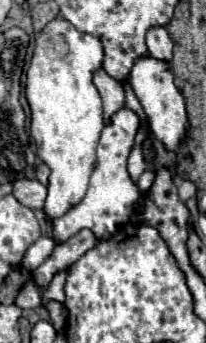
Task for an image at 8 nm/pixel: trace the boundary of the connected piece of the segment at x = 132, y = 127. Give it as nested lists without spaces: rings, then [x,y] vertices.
[[[130,109],[118,111],[118,115],[114,115],[114,119],[112,119],[112,125],[104,127],[100,143],[98,143],[98,163],[92,171],[90,185],[88,185],[84,199],[80,203],[76,203],[74,207],[70,207],[62,217],[46,217],[52,225],[54,239],[58,239],[60,243],[66,243],[72,235],[76,235],[80,229],[86,229],[86,227],[92,229],[98,239],[110,239],[112,235],[118,233],[118,229],[124,223],[128,223],[132,203],[140,195],[136,183],[132,181],[132,177],[126,169],[126,161],[132,151],[138,127],[140,127],[140,119]]]

